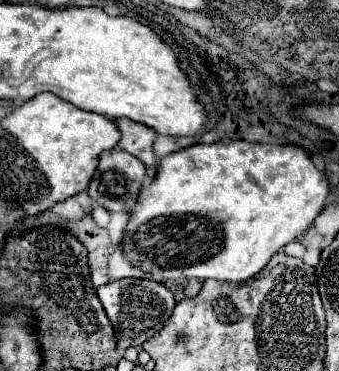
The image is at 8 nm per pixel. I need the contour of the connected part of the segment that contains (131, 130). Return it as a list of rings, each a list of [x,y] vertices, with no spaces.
[[[117,119],[115,121],[117,127],[121,129],[121,141],[119,141],[119,149],[135,155],[139,161],[145,163],[145,167],[153,167],[157,165],[157,157],[153,151],[153,143],[155,143],[155,129],[135,123],[131,119]]]

